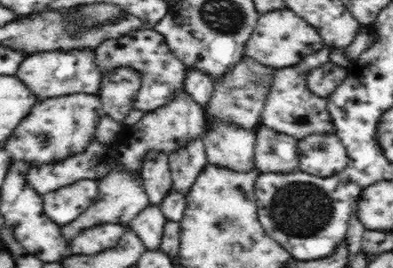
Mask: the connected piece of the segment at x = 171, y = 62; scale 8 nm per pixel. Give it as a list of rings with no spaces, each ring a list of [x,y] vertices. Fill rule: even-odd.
[[[145,28],[130,30],[125,36],[107,39],[95,50],[95,63],[101,71],[102,78],[114,68],[129,67],[139,71],[141,86],[133,100],[133,108],[151,112],[169,104],[177,90],[184,88],[188,68],[169,49],[164,36],[155,29]]]

